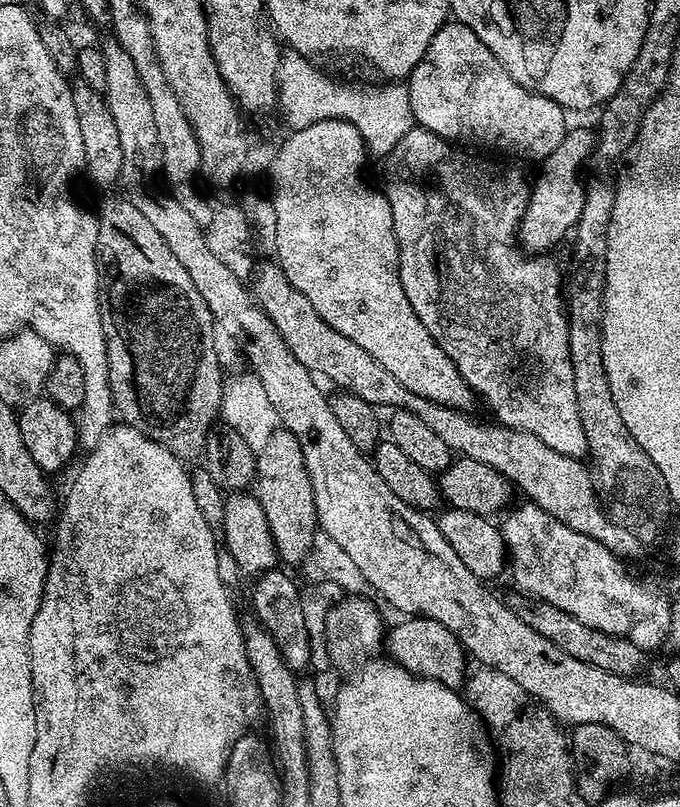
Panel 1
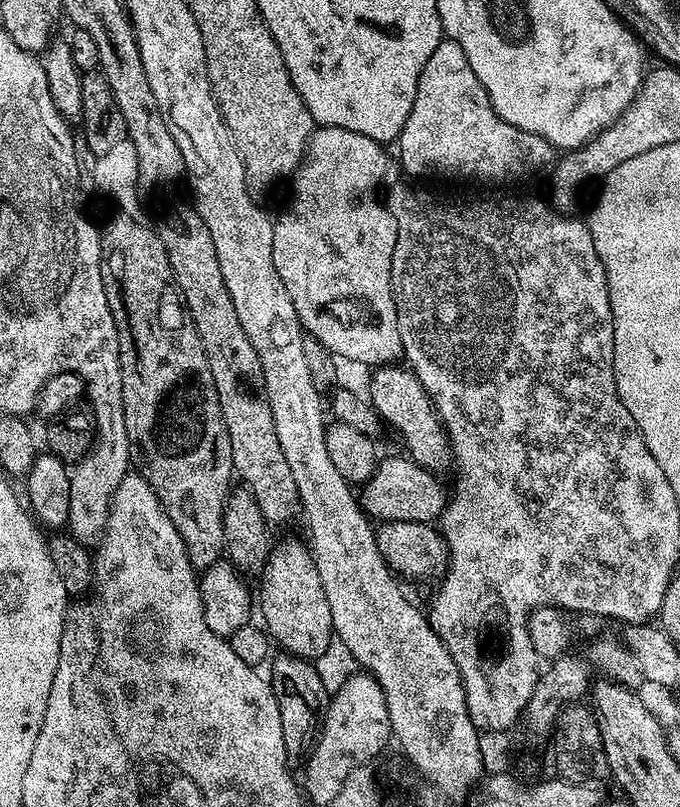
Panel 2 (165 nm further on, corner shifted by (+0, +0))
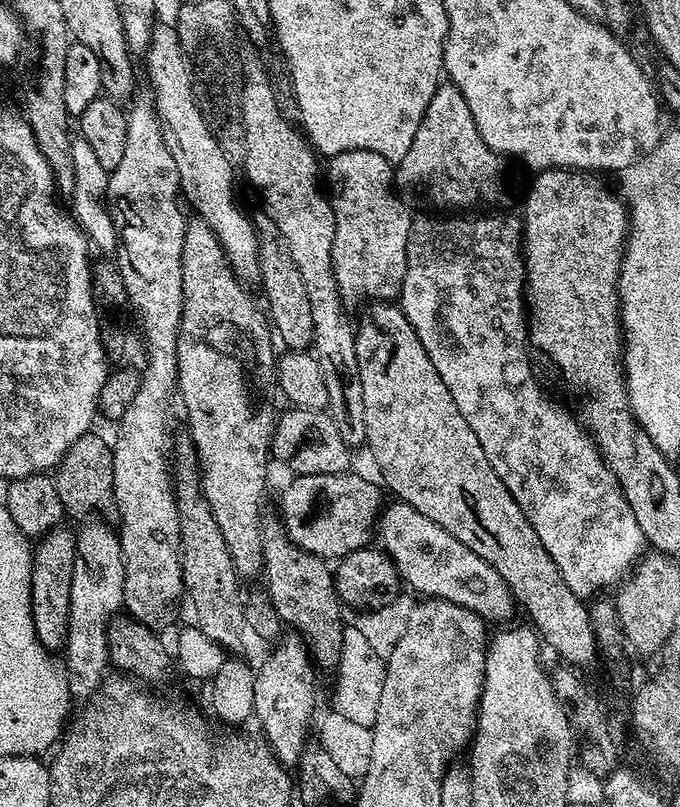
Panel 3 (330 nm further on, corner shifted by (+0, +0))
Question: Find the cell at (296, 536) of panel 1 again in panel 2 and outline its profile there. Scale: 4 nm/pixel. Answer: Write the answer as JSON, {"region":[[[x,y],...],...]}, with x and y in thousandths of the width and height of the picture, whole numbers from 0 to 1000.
{"region":[[[446,668],[418,669],[401,678],[394,686],[393,700],[387,705],[388,725],[379,729],[379,758],[388,762],[385,770],[396,789],[409,799],[413,798],[419,809],[441,813],[446,818],[466,819],[469,813],[479,809],[491,792],[488,767],[485,766],[485,746],[479,743],[479,731],[474,729],[474,716],[468,714],[465,693],[457,678]]]}

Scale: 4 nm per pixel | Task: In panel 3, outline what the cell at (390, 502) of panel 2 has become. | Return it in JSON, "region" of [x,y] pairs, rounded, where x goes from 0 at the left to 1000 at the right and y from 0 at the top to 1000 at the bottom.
{"region":[[[513,582],[497,587],[456,587],[428,591],[429,596],[412,615],[410,643],[422,659],[446,684],[462,689],[504,691],[529,679],[543,678],[550,656],[562,633],[557,599],[546,600],[535,590],[522,590]]]}

